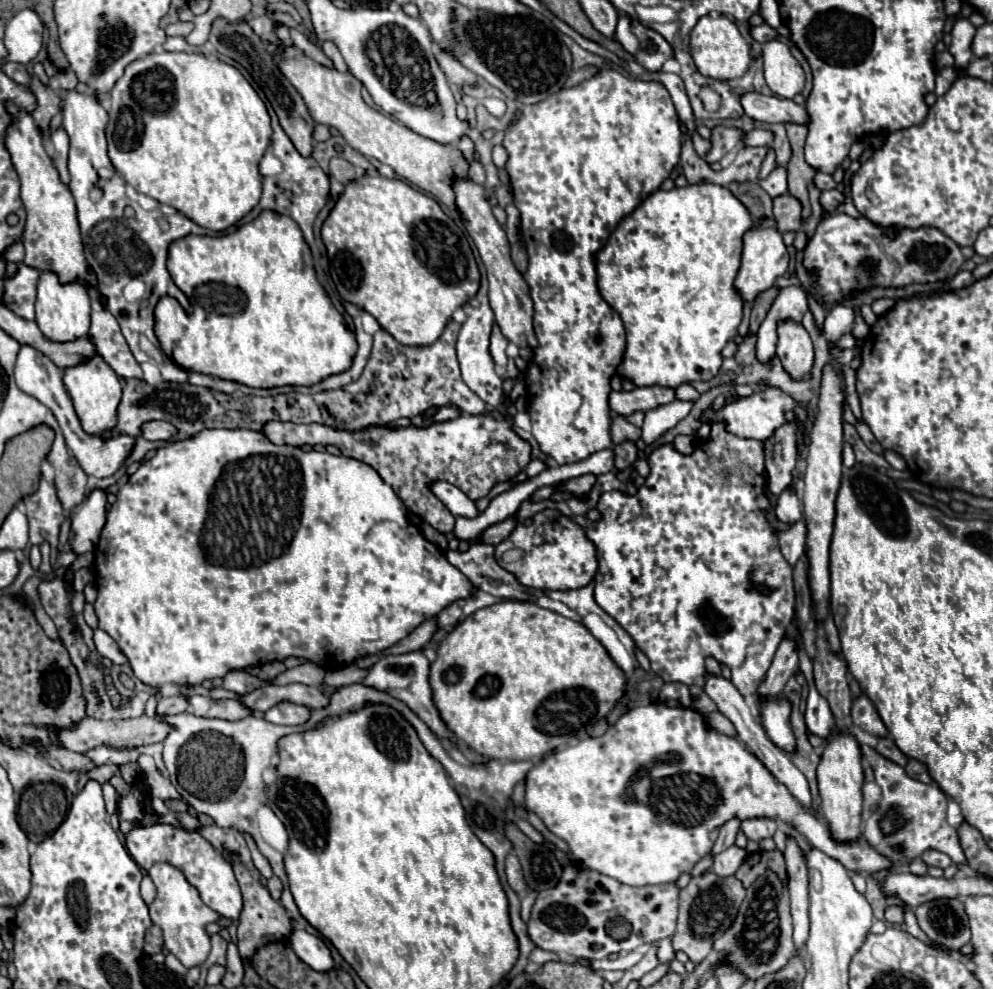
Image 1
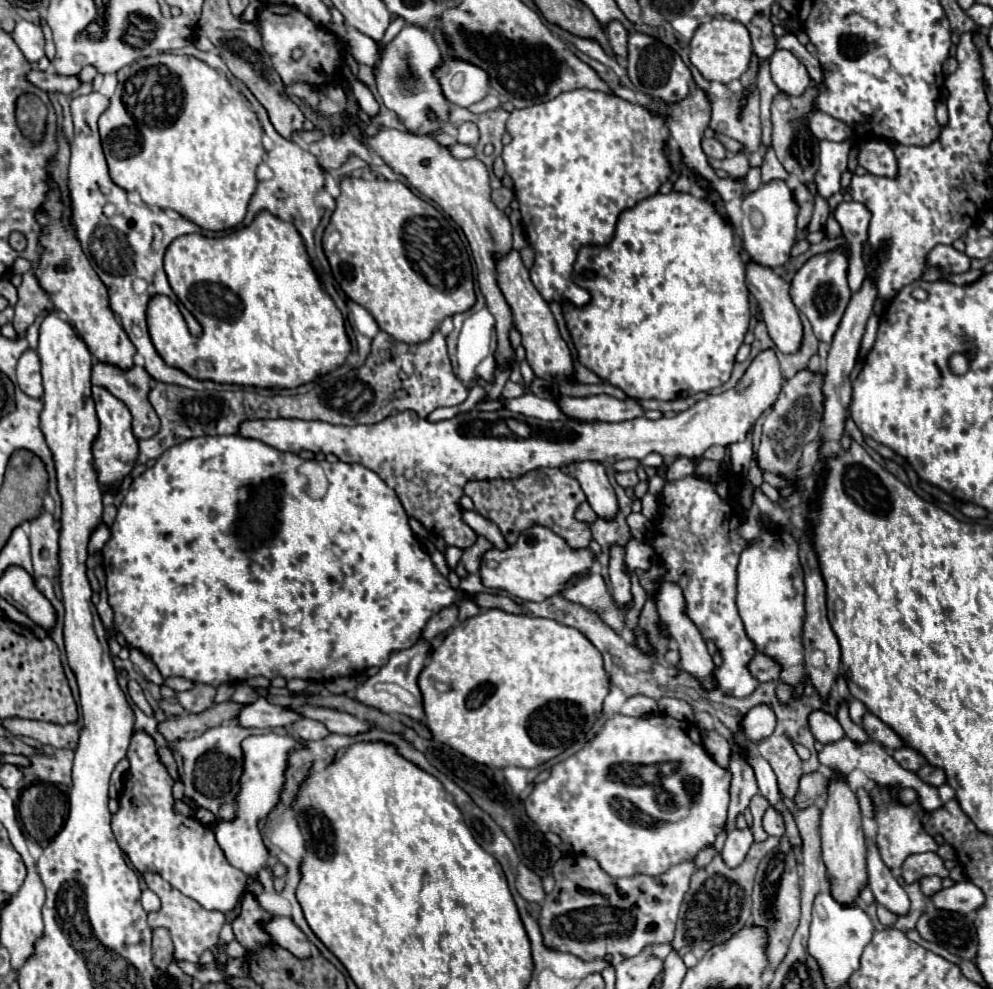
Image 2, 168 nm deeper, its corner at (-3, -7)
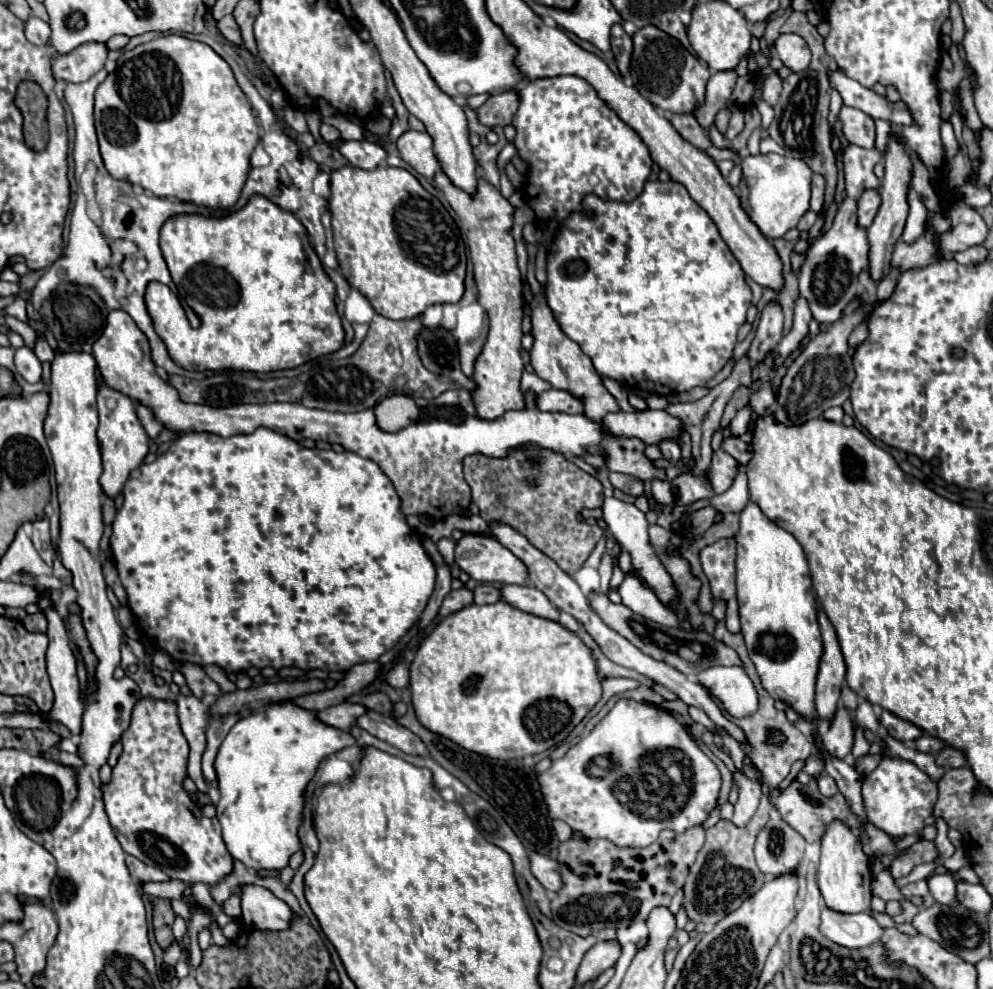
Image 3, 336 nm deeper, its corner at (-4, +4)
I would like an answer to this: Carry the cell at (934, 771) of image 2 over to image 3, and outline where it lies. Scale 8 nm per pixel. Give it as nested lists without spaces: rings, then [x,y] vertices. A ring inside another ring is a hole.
[[[946,746],[938,756],[936,762],[942,768],[960,768],[966,764],[966,754],[962,750],[956,750],[954,746]]]

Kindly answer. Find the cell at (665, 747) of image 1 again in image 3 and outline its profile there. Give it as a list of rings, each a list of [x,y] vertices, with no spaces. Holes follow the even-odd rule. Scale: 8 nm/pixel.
[[[622,698],[586,738],[542,772],[538,782],[550,818],[564,820],[572,830],[582,832],[584,838],[606,838],[620,848],[644,848],[650,846],[664,828],[684,832],[690,826],[702,824],[716,806],[722,778],[716,764],[694,744],[686,728],[670,712]],[[648,756],[654,756],[654,762],[646,762]]]

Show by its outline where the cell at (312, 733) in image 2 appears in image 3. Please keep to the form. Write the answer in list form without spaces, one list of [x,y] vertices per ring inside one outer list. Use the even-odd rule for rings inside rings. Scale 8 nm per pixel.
[[[342,702],[342,704],[336,704],[328,710],[322,710],[318,714],[318,718],[334,728],[340,728],[340,730],[350,730],[352,726],[356,726],[356,718],[360,718],[362,714],[366,714],[368,708],[364,704],[356,704],[356,702]]]

